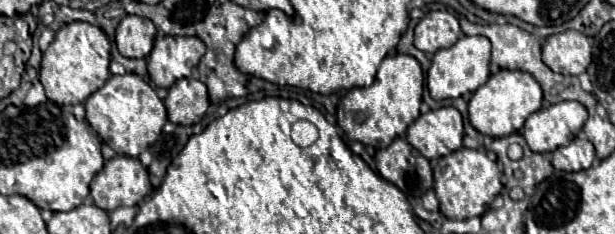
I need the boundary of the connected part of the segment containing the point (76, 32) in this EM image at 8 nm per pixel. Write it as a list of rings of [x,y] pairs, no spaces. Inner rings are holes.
[[[71,22],[55,34],[55,40],[43,52],[39,80],[49,100],[59,106],[85,102],[109,78],[109,40],[99,26],[89,22]]]

